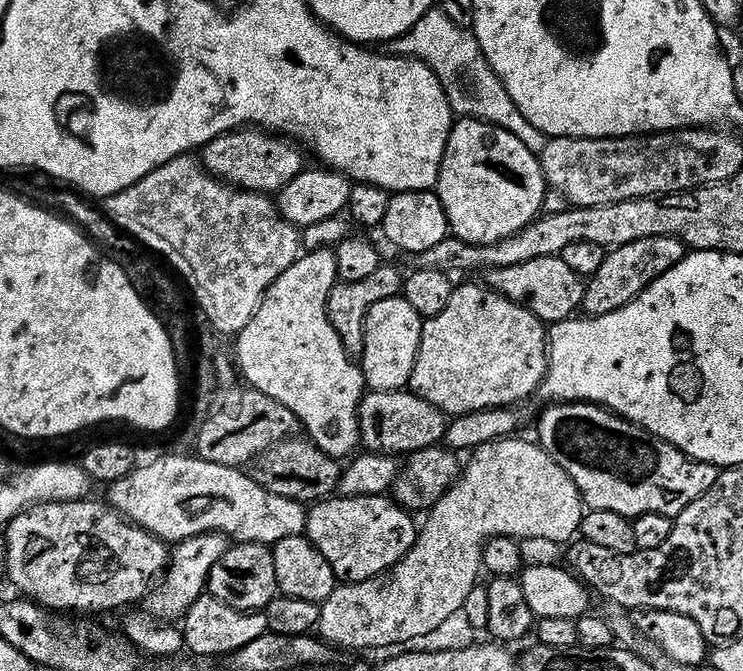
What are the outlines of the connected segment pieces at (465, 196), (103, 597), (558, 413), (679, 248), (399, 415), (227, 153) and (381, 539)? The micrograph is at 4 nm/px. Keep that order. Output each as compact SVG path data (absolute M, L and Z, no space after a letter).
M460 118L453 123L440 177L434 189L446 210L451 235L471 244L502 242L533 224L543 213L548 189L539 155L531 152L514 134L497 124L487 124L485 120Z
M92 499L39 504L8 523L4 530L7 538L8 580L20 591L17 593L21 597L53 613L112 612L115 608L138 603L144 595L145 599L153 591L157 581L167 573L170 563L170 548L167 543L125 520L107 503L99 504Z
M557 402L543 409L540 416L540 437L538 443L556 459L558 466L570 474L570 478L578 486L585 505L593 512L609 512L622 514L629 518L644 516L649 512L652 516L669 516L675 518L693 503L699 501L700 495L719 478L721 469L712 464L702 464L698 460L689 460L683 452L673 444L659 440L654 434L638 424L631 424L622 416L601 408L599 404L587 402Z
M673 236L642 238L638 242L611 249L606 262L602 262L602 270L598 270L598 274L594 274L585 283L583 311L589 317L605 316L626 306L630 301L637 300L648 289L649 284L674 266L678 266L678 262L682 262L685 255L686 245Z
M411 390L369 391L360 403L360 443L372 454L407 458L418 450L443 445L449 423L445 412Z
M249 126L238 132L227 132L225 136L219 136L209 142L202 150L202 163L213 176L217 176L224 183L234 188L242 188L246 192L258 192L261 194L279 194L298 174L305 171L304 156L301 145L285 138L280 134L273 134L267 130L261 130L255 126Z
M340 496L321 500L311 505L308 512L306 535L314 547L330 562L330 570L334 570L337 581L345 584L361 584L367 580L375 580L392 569L416 545L418 524L415 524L413 513L400 507L395 499L382 496Z

